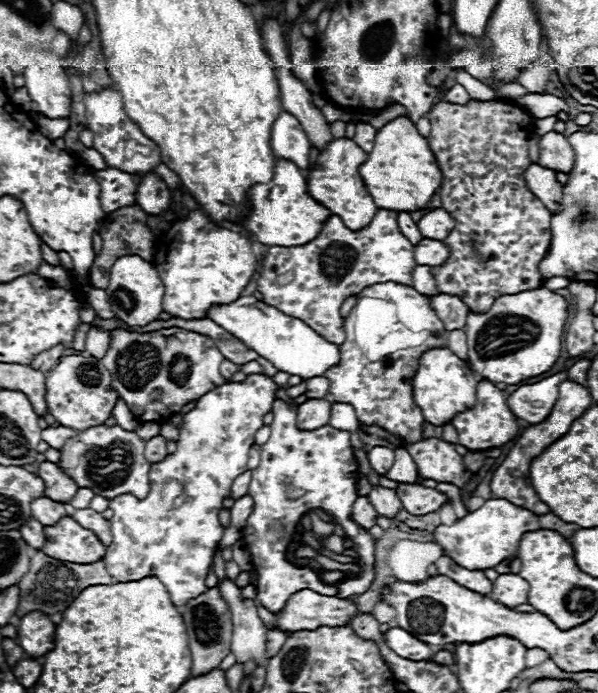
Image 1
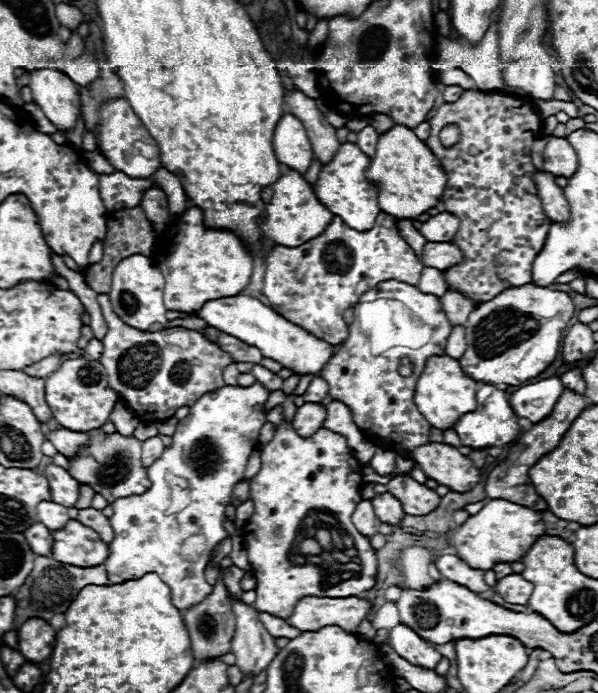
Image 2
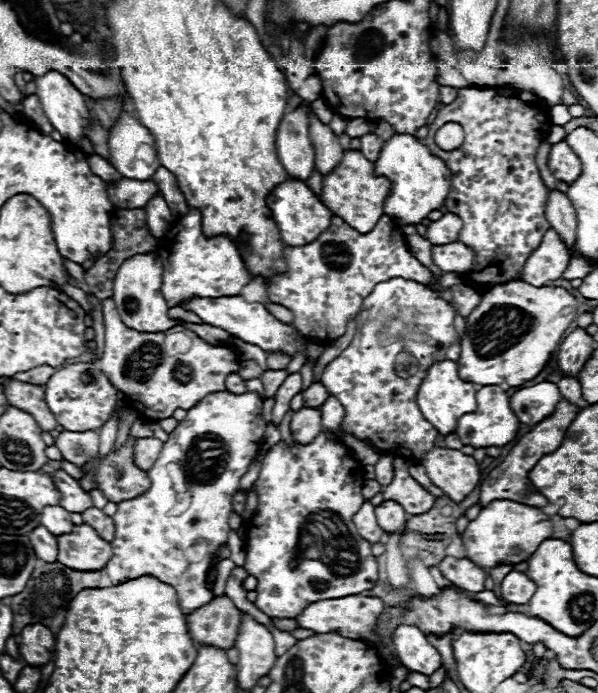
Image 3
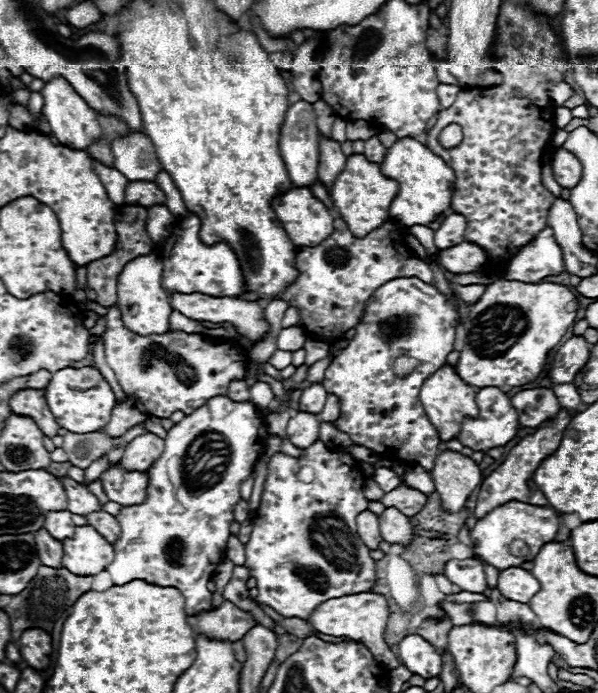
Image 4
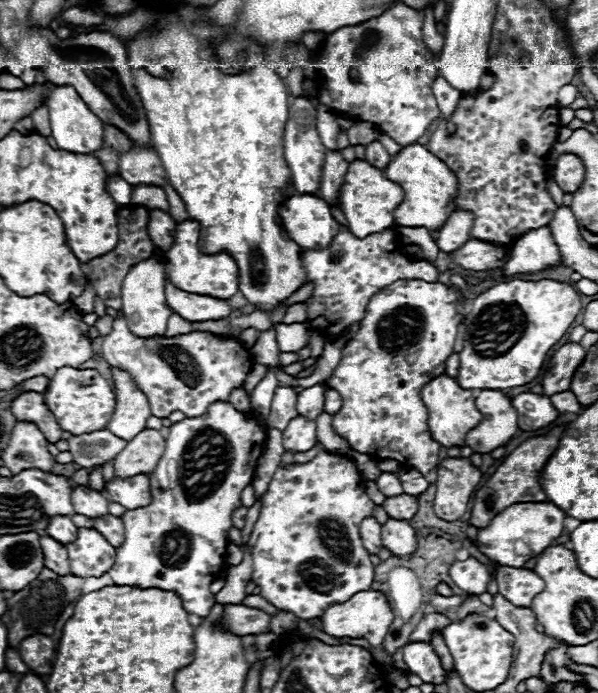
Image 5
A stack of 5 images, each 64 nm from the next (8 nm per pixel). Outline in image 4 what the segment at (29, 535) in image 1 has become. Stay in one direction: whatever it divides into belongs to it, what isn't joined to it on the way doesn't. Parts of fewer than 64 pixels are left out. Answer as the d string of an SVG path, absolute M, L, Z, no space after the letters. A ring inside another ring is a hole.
M44 528L34 532L34 542L36 542L36 552L38 558L44 566L50 568L60 568L62 566L62 544L54 536L50 536Z

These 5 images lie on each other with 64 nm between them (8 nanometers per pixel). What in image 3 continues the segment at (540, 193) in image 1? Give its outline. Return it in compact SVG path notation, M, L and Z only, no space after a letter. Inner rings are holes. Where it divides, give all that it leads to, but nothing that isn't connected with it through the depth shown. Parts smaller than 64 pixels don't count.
M548 190L548 200L546 200L546 220L562 238L566 238L566 246L574 248L574 230L576 230L576 214L566 198L564 192L558 190Z

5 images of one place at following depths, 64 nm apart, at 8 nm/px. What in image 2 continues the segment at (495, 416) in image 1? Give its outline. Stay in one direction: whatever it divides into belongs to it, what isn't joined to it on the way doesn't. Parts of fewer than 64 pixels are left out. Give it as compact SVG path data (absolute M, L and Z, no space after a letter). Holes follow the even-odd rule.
M480 384L476 398L478 398L478 408L474 412L462 414L460 420L454 424L454 430L458 432L462 446L488 448L512 442L520 434L520 426L518 426L518 416L508 404L508 394L504 390L498 390L494 384Z

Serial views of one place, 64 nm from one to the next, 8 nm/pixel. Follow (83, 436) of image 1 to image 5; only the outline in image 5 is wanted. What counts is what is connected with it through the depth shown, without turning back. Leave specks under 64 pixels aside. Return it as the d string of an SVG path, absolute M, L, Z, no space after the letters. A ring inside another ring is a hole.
M136 474L130 478L114 476L106 484L106 494L110 496L110 502L122 504L126 510L132 510L138 506L148 506L152 500L150 480L146 474Z

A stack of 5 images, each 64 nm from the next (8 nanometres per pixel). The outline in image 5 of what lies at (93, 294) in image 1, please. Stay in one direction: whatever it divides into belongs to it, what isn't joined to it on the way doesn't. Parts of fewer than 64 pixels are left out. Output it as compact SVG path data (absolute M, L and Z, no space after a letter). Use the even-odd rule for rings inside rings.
M122 314L114 318L110 334L106 334L102 338L102 356L106 358L106 362L110 366L130 374L130 378L146 394L148 404L150 404L150 412L158 418L168 418L176 410L184 412L186 416L204 414L212 402L228 400L230 390L242 386L248 372L254 366L250 352L234 338L220 338L210 332L190 332L190 334L180 334L180 336L172 336L172 338L166 338L166 336L140 338L128 330L126 318Z

